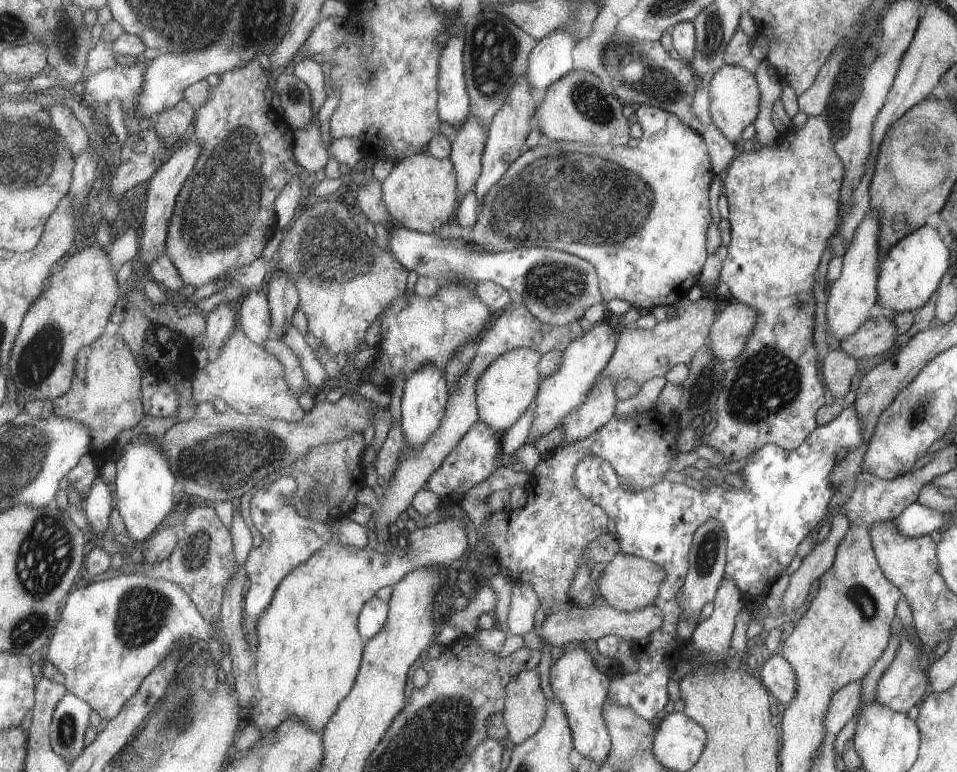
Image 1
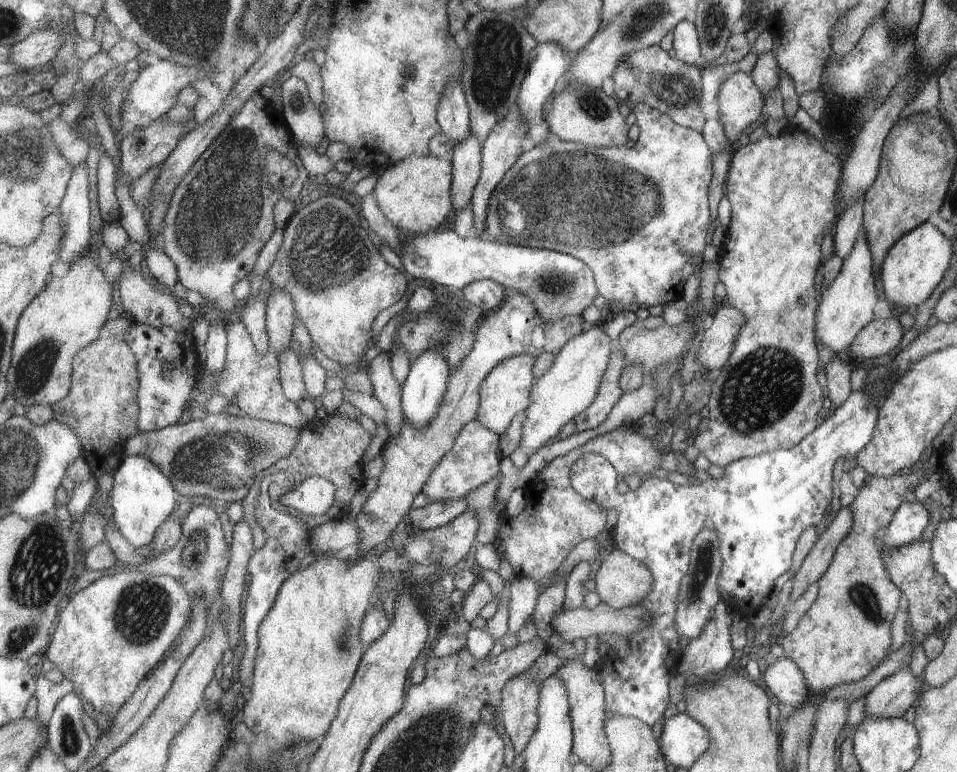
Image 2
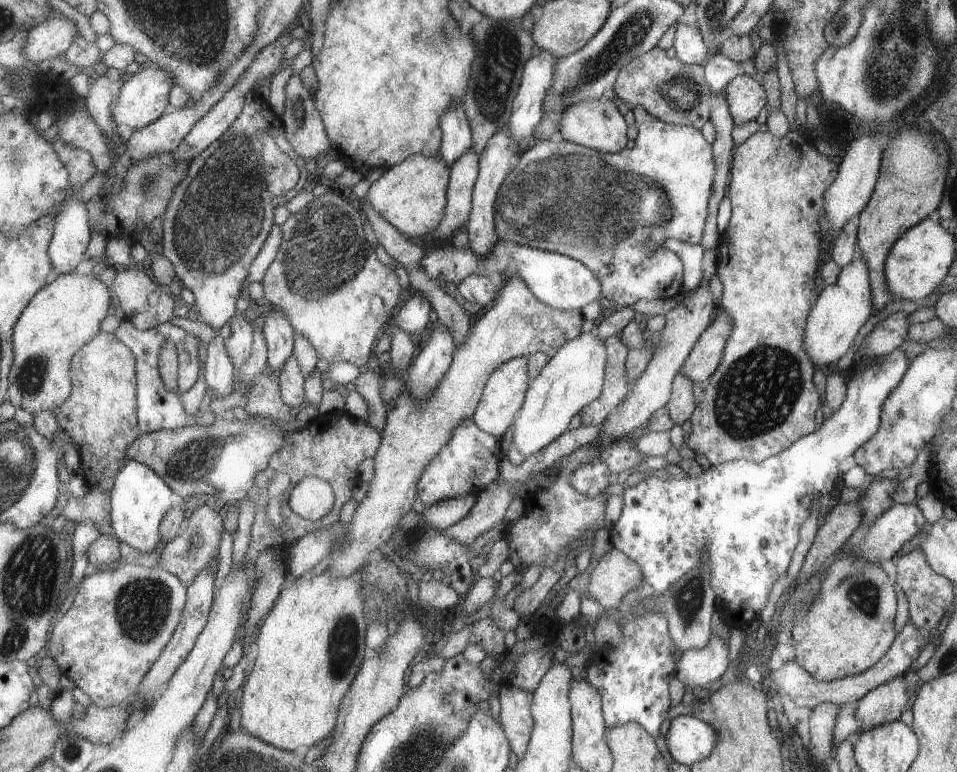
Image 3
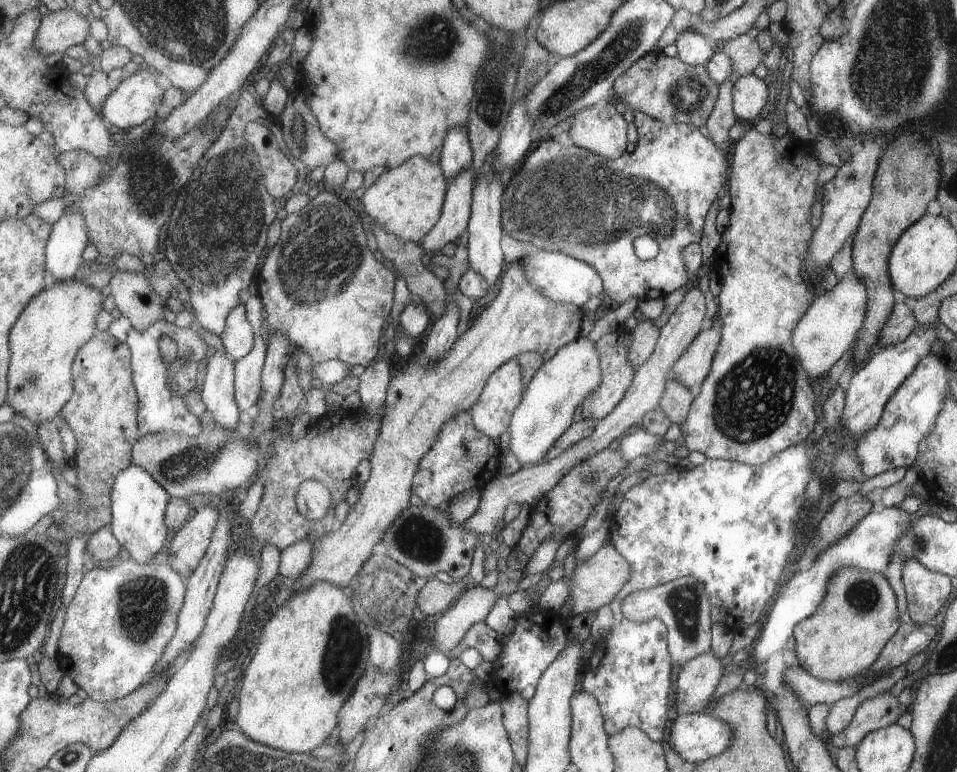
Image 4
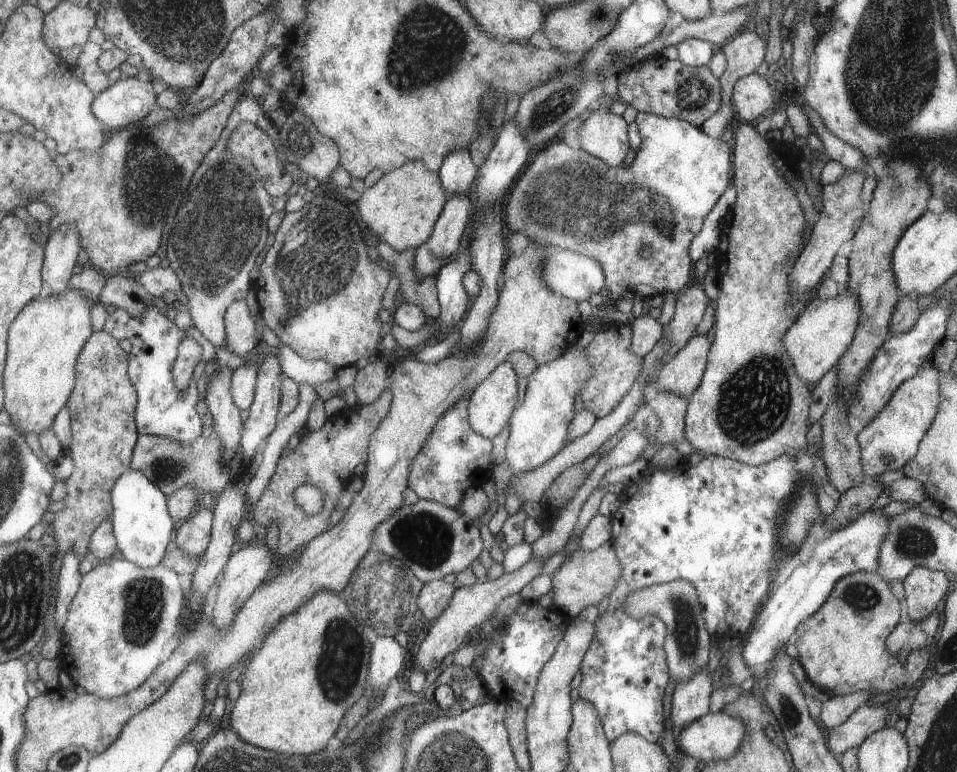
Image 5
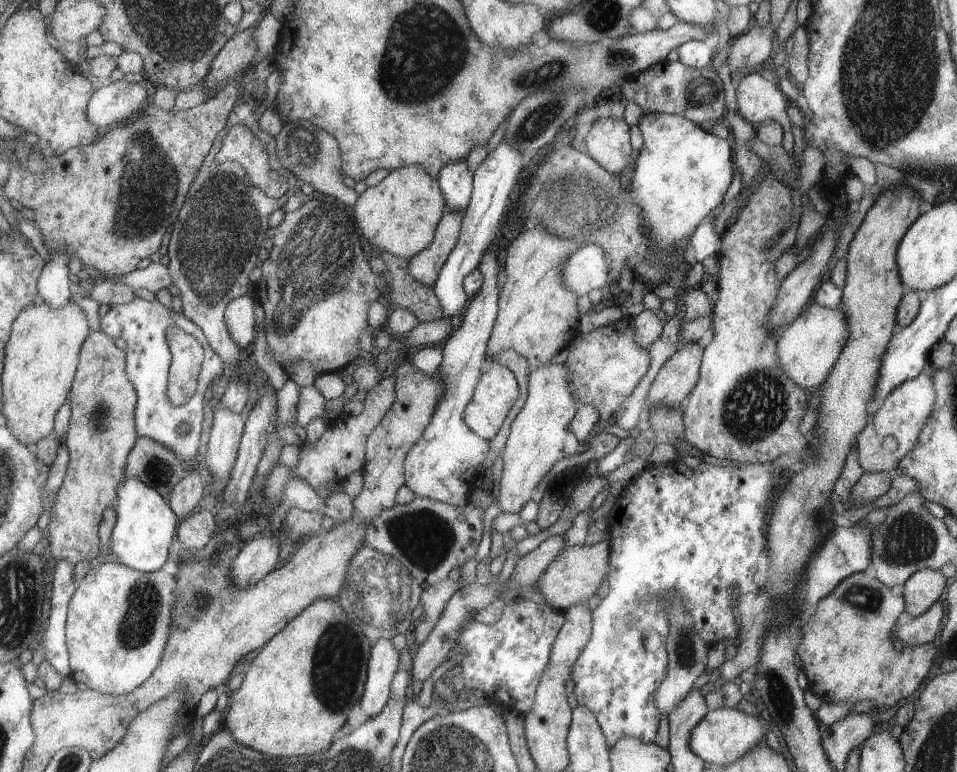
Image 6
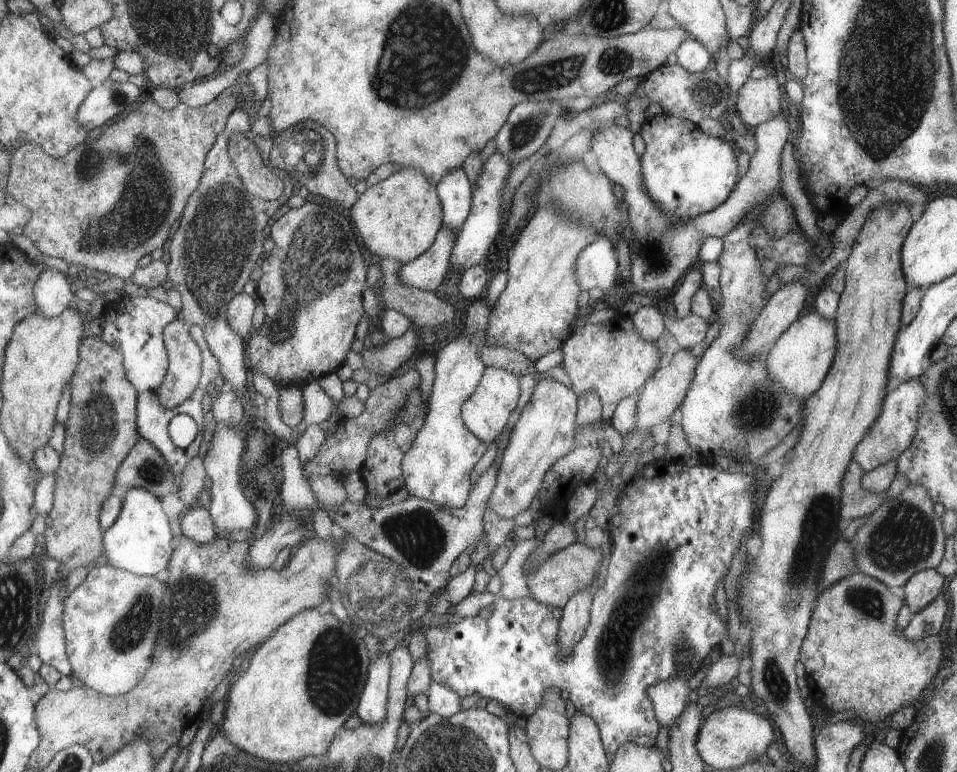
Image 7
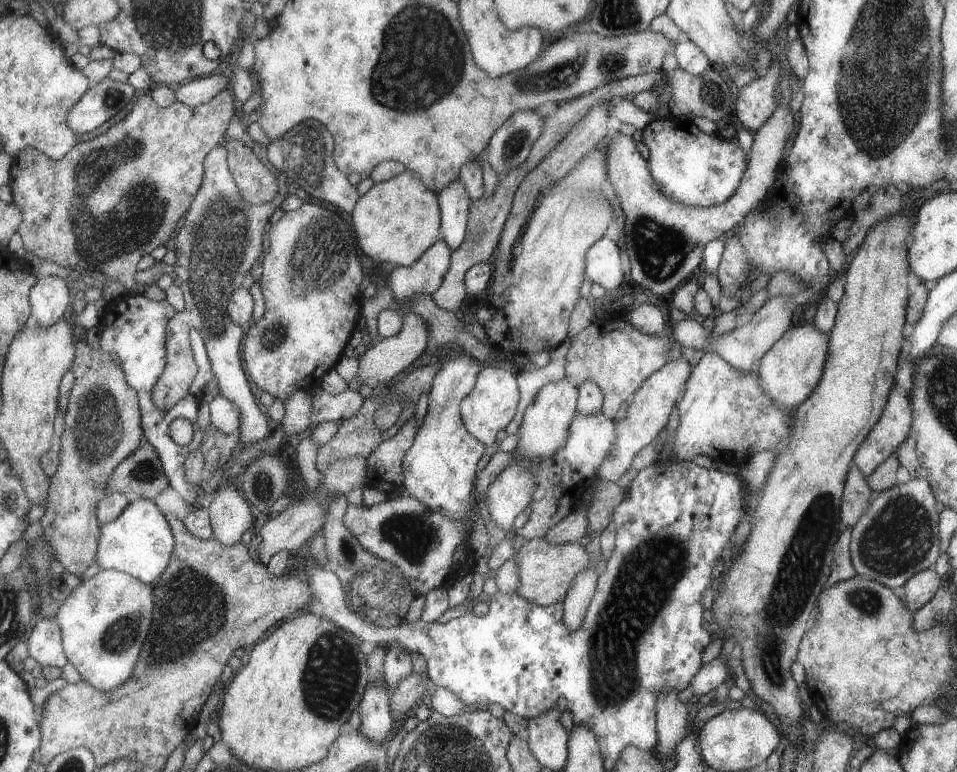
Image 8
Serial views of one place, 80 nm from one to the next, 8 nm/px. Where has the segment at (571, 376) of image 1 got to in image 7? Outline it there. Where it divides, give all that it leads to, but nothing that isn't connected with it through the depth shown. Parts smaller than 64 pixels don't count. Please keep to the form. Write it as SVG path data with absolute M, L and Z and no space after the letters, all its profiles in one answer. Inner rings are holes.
M539 377L531 388L531 396L520 410L520 415L508 434L508 442L499 458L499 468L496 472L496 481L493 490L487 499L485 508L492 510L495 514L505 518L513 518L521 510L529 506L535 492L541 487L543 478L550 466L562 456L565 456L574 447L575 415L578 397L569 385L561 384L559 381L547 377L543 380Z

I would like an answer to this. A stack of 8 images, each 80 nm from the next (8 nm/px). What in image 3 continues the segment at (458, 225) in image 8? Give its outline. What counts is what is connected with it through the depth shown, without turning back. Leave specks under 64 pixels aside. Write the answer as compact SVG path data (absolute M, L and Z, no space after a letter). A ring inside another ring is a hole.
M457 104L443 116L442 148L440 155L447 162L450 169L453 164L474 148L471 126L467 118L464 104Z

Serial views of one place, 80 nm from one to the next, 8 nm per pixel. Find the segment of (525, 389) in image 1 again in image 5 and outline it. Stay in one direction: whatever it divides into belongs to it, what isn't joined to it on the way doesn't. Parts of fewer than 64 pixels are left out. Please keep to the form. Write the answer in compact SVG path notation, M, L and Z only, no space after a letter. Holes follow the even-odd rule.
M505 360L491 371L485 380L479 383L475 394L470 398L469 416L473 428L487 439L493 439L503 426L509 423L509 414L517 402L517 373L513 365Z

